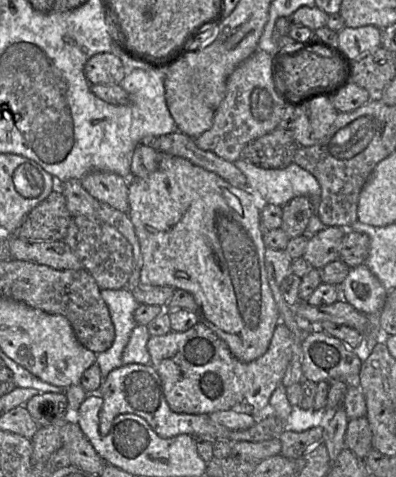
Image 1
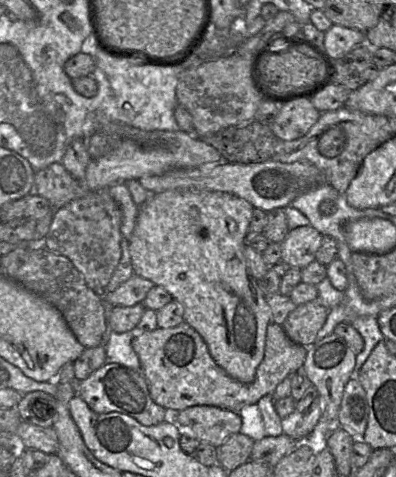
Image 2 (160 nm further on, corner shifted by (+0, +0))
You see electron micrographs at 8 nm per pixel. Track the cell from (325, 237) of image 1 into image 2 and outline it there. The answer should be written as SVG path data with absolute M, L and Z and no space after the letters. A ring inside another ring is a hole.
M299 226L289 230L281 242L282 261L294 268L302 269L315 261L322 234L312 226Z

